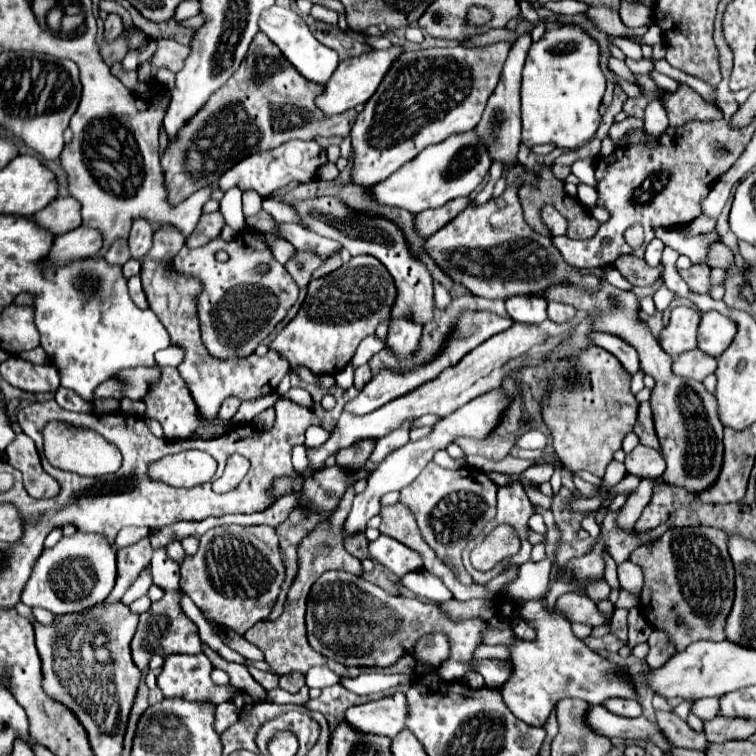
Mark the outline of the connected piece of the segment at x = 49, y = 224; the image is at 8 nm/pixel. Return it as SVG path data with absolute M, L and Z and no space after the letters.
M57 198L53 200L49 206L45 206L43 210L39 210L33 220L37 224L41 224L43 228L47 228L49 232L53 232L55 236L65 234L73 228L77 228L81 224L81 204L77 204L77 200L69 198Z

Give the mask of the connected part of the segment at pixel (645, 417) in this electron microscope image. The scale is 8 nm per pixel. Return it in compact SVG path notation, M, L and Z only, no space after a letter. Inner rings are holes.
M641 402L639 406L639 418L637 418L637 424L635 424L635 434L639 436L641 444L645 446L651 446L655 448L657 452L661 452L659 448L659 440L657 440L657 434L655 434L655 428L653 428L653 414L651 414L651 404L649 402Z

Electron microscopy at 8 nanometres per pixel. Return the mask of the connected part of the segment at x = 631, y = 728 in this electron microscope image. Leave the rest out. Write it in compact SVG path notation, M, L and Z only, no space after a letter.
M593 706L587 712L587 724L607 736L607 738L625 738L625 740L649 740L651 744L659 746L663 750L663 754L671 754L673 744L669 744L669 740L665 740L665 736L645 718L625 718L625 716L617 716L613 712L609 712L605 706Z

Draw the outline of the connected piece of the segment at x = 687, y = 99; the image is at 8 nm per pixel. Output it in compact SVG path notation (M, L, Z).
M681 84L681 88L673 94L665 96L665 110L671 126L683 126L689 120L721 120L721 112L707 104L693 88Z

